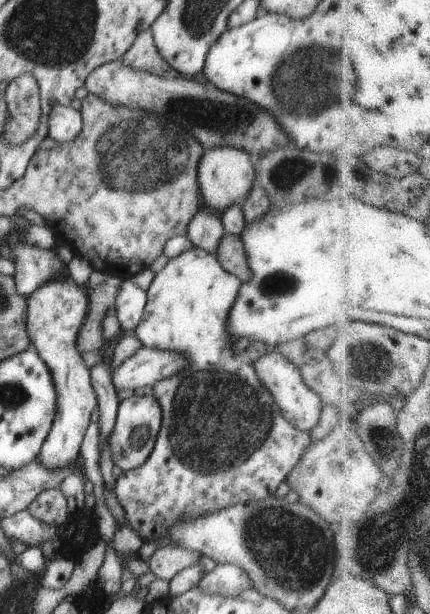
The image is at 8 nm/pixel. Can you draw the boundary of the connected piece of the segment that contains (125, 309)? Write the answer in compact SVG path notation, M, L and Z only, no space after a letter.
M124 277L113 305L121 330L135 330L142 319L147 304L147 292L142 291L129 277Z

